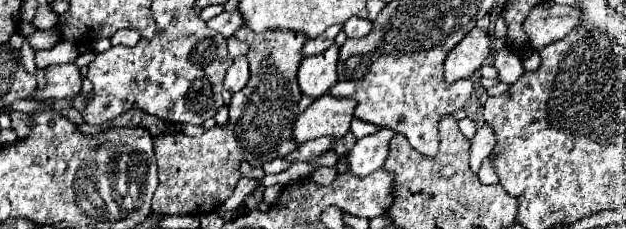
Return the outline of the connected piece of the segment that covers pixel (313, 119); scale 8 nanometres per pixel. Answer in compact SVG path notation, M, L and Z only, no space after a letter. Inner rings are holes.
M329 93L317 97L299 115L293 129L293 139L297 143L325 137L325 135L341 139L349 131L355 107L357 107L357 101L351 97L337 99Z

